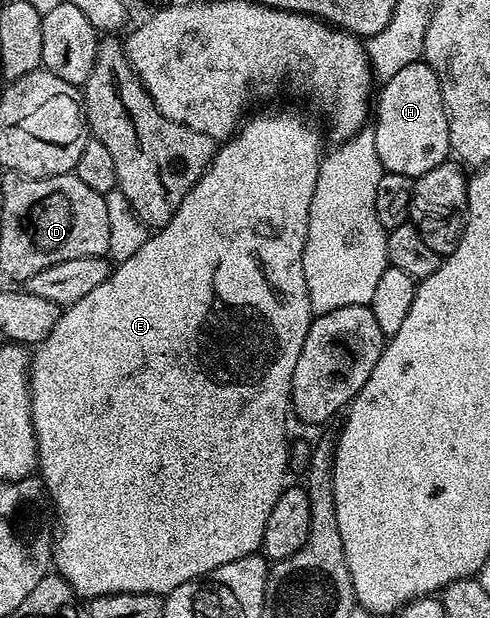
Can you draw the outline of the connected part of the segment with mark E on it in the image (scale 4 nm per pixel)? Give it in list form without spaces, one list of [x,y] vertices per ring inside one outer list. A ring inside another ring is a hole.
[[[261,113],[258,117],[253,117],[244,122],[237,132],[218,148],[213,161],[207,167],[207,171],[187,191],[183,203],[171,215],[169,222],[162,229],[150,232],[149,237],[131,255],[131,259],[120,262],[110,272],[109,277],[95,291],[83,295],[79,303],[68,306],[62,312],[59,323],[51,327],[51,335],[43,339],[40,345],[32,350],[29,363],[29,398],[31,399],[31,419],[33,420],[33,430],[37,436],[37,468],[39,476],[45,482],[45,491],[49,495],[51,509],[55,517],[55,540],[53,543],[53,565],[56,572],[64,577],[73,586],[73,592],[81,599],[92,599],[111,595],[112,593],[156,593],[158,595],[168,595],[188,581],[196,581],[199,577],[206,577],[211,571],[223,567],[227,563],[235,563],[235,559],[254,556],[261,548],[263,531],[267,527],[267,519],[271,515],[275,502],[279,500],[281,490],[286,488],[287,474],[289,473],[288,455],[290,438],[285,438],[285,416],[290,416],[291,383],[295,375],[295,363],[299,363],[299,351],[303,351],[303,339],[307,339],[307,331],[311,327],[314,319],[311,299],[307,295],[307,279],[303,275],[303,247],[307,239],[307,219],[311,211],[311,195],[315,195],[315,179],[319,175],[323,148],[321,149],[321,133],[305,117],[300,117],[297,113]]]

